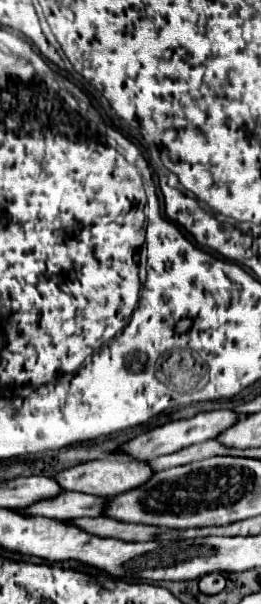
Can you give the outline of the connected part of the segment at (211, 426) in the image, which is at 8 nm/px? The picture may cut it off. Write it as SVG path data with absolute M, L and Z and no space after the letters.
M218 409L218 411L208 411L208 413L198 413L196 417L192 419L182 419L182 421L172 421L172 423L166 423L166 425L160 425L144 435L138 435L136 439L128 441L126 445L122 445L120 449L134 455L136 459L154 459L158 455L168 455L168 453L174 453L174 451L180 451L182 447L188 447L188 445L194 445L194 443L204 443L204 441L210 441L210 439L216 439L222 431L230 429L234 423L238 423L242 419L242 415L234 413L232 409Z

